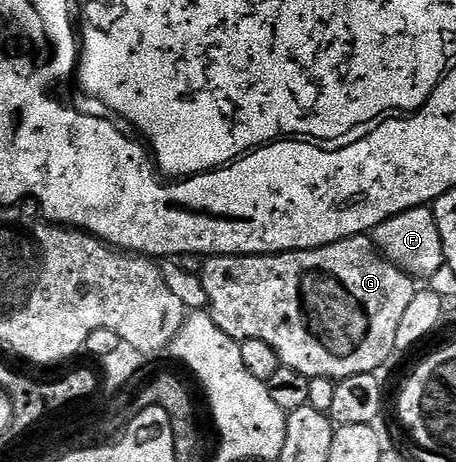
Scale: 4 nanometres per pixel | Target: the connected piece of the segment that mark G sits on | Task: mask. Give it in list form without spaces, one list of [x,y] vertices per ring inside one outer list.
[[[369,235],[344,238],[340,242],[329,244],[323,248],[300,250],[299,252],[277,252],[267,256],[211,256],[203,264],[206,265],[200,268],[200,275],[204,282],[204,290],[208,290],[208,311],[216,322],[216,326],[220,326],[220,330],[224,330],[224,334],[228,334],[239,342],[243,340],[268,342],[268,346],[272,346],[272,350],[276,350],[283,368],[296,370],[307,376],[310,381],[324,378],[337,382],[356,374],[368,374],[383,367],[387,363],[385,360],[390,355],[395,355],[396,330],[400,330],[400,321],[404,319],[404,313],[408,311],[408,305],[411,304],[416,291],[416,280],[386,259],[378,251],[377,245]]]

